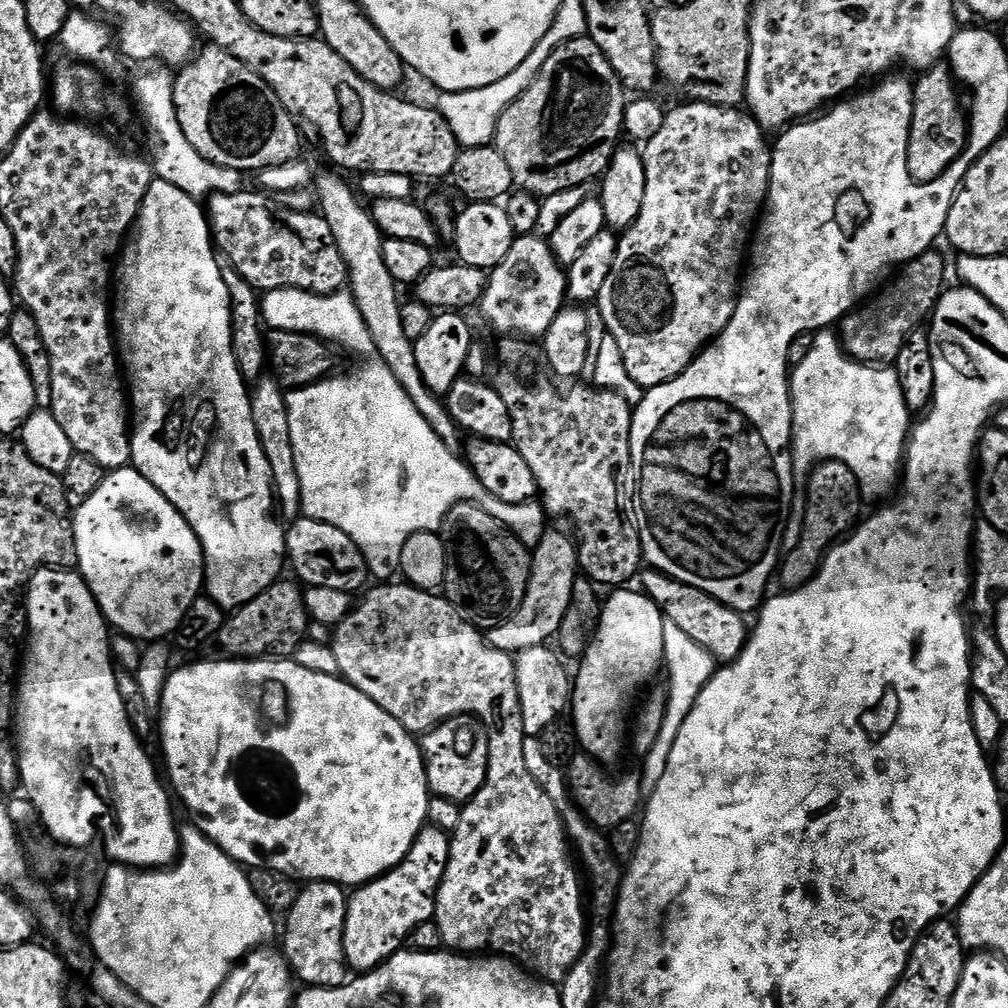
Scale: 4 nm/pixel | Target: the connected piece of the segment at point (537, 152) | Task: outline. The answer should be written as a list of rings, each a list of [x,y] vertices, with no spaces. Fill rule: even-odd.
[[[587,34],[558,46],[538,78],[498,118],[494,146],[510,166],[513,185],[543,198],[599,181],[621,139],[625,103],[624,83]]]

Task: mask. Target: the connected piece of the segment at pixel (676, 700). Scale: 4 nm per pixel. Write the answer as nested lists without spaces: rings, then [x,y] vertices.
[[[665,620],[663,667],[666,672],[668,668],[666,719],[662,722],[662,731],[654,741],[654,747],[642,757],[644,772],[642,771],[640,776],[640,786],[648,794],[654,790],[654,786],[658,786],[662,774],[666,774],[666,766],[670,762],[670,750],[674,750],[674,738],[678,738],[678,734],[682,730],[682,722],[686,722],[686,714],[690,714],[690,710],[694,710],[694,706],[698,702],[698,694],[702,694],[706,682],[710,682],[710,678],[716,675],[718,662],[709,652],[702,650],[702,646],[698,646],[698,642],[694,642],[694,638],[682,634],[682,630],[678,630],[678,626],[674,626],[674,622]]]

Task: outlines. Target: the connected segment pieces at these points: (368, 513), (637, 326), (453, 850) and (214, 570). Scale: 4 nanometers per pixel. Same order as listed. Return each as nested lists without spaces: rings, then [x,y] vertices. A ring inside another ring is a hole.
[[[297,288],[265,292],[262,296],[262,320],[269,329],[319,336],[337,349],[345,348],[356,356],[370,356],[372,359],[362,361],[349,376],[333,374],[316,384],[289,391],[286,406],[290,418],[290,446],[294,446],[294,466],[298,466],[298,482],[302,488],[300,506],[303,515],[309,520],[338,526],[346,538],[359,546],[360,553],[368,560],[369,573],[380,579],[377,581],[391,581],[400,570],[402,546],[406,546],[414,534],[439,533],[446,514],[450,514],[455,504],[479,504],[486,514],[519,536],[521,542],[529,546],[539,544],[546,531],[543,504],[507,504],[494,498],[494,494],[487,492],[482,482],[478,482],[467,463],[449,450],[438,434],[434,434],[430,422],[426,422],[426,418],[418,414],[418,406],[410,402],[410,394],[406,394],[398,378],[390,374],[390,366],[378,358],[372,358],[376,356],[374,338],[370,338],[370,330],[366,330],[366,322],[351,291],[332,292],[329,296],[315,296],[313,292]]]
[[[684,102],[681,105],[681,108],[676,108],[673,112],[671,109],[665,115],[662,130],[658,130],[658,134],[654,134],[654,138],[650,138],[648,143],[643,145],[646,195],[642,197],[642,210],[636,221],[619,237],[614,266],[610,270],[610,278],[606,278],[606,286],[602,286],[602,294],[598,301],[600,316],[608,327],[605,328],[607,335],[612,336],[614,342],[618,342],[618,350],[622,350],[624,375],[631,383],[633,380],[640,390],[657,388],[681,376],[691,366],[693,360],[722,334],[722,330],[726,330],[726,326],[734,318],[738,293],[742,288],[742,273],[745,271],[746,257],[750,252],[750,241],[758,224],[758,217],[765,207],[768,183],[772,177],[772,148],[764,141],[766,139],[764,129],[751,114],[736,108],[720,108],[716,104]]]
[[[407,582],[389,583],[387,586],[376,586],[373,592],[363,593],[364,601],[357,603],[352,611],[335,625],[336,632],[330,637],[330,643],[334,650],[334,658],[338,660],[338,670],[340,676],[347,680],[366,698],[378,702],[390,718],[394,718],[400,725],[413,734],[423,734],[431,728],[436,728],[444,720],[449,720],[455,716],[475,716],[488,732],[488,769],[486,770],[486,782],[478,794],[462,807],[462,822],[458,822],[458,830],[451,833],[450,858],[446,862],[446,874],[442,878],[440,888],[436,891],[436,914],[435,922],[438,930],[442,934],[442,945],[445,949],[457,954],[488,954],[511,958],[520,965],[521,969],[527,970],[533,976],[550,984],[557,986],[563,984],[564,979],[578,958],[584,953],[584,948],[588,944],[588,934],[590,923],[588,916],[584,913],[584,900],[586,904],[586,884],[582,879],[581,869],[570,851],[570,841],[568,831],[564,828],[564,819],[560,816],[560,811],[554,806],[550,794],[534,782],[530,770],[526,770],[526,754],[524,753],[525,734],[522,726],[522,706],[518,698],[518,686],[516,685],[516,666],[513,657],[509,653],[494,650],[487,644],[486,636],[481,629],[475,628],[469,620],[460,615],[460,611],[455,608],[443,595],[436,592],[423,592],[421,588],[414,588]]]
[[[159,178],[153,179],[150,190],[146,190],[146,198],[140,207],[140,214],[127,237],[114,272],[114,340],[118,345],[118,360],[126,377],[126,388],[130,393],[130,420],[134,427],[130,432],[132,441],[131,467],[137,468],[159,492],[170,501],[186,518],[186,522],[199,538],[204,551],[204,583],[206,595],[225,610],[235,610],[241,604],[250,602],[281,579],[283,568],[286,568],[286,528],[278,519],[276,491],[272,489],[270,462],[266,462],[266,453],[262,450],[262,442],[258,442],[258,430],[254,430],[254,414],[250,388],[238,370],[238,362],[234,362],[232,335],[230,334],[230,294],[226,290],[226,282],[222,282],[221,261],[212,243],[212,231],[208,228],[208,218],[201,201],[195,200],[190,194],[178,190],[178,186],[170,186],[170,182]]]

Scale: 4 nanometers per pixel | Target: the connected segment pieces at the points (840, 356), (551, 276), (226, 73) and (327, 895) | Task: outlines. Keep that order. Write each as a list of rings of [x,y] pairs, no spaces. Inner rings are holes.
[[[821,330],[815,333],[815,338],[814,346],[810,346],[810,354],[806,354],[806,358],[803,362],[795,365],[790,372],[790,387],[792,389],[792,474],[795,483],[800,486],[807,485],[808,478],[812,475],[812,469],[815,468],[817,464],[826,460],[837,460],[846,466],[850,466],[850,470],[854,470],[854,478],[858,478],[863,495],[867,497],[867,499],[869,496],[870,499],[876,500],[883,492],[890,491],[892,487],[895,489],[902,476],[904,454],[910,435],[910,420],[908,424],[910,413],[906,406],[906,398],[902,398],[900,379],[898,378],[895,367],[860,364],[858,361],[852,359],[852,357],[844,351],[844,346],[840,343],[839,335],[837,335],[835,331]]]
[[[540,234],[517,236],[510,246],[510,254],[498,262],[498,266],[487,273],[487,284],[484,296],[478,303],[478,310],[484,320],[504,338],[543,338],[546,330],[550,330],[550,322],[558,318],[560,309],[565,307],[568,294],[568,277],[556,255],[552,253],[552,245]]]
[[[216,44],[201,47],[196,55],[175,73],[174,110],[178,114],[178,126],[186,134],[190,146],[210,162],[223,168],[233,168],[241,174],[259,174],[270,166],[286,166],[297,159],[300,152],[300,136],[296,133],[297,121],[291,112],[270,90],[268,83],[257,72],[247,68],[234,54],[226,54]]]
[[[328,880],[308,882],[301,887],[298,902],[286,914],[288,920],[282,924],[284,959],[288,961],[293,977],[301,985],[314,988],[337,988],[350,976],[344,961],[344,923],[348,913],[348,896],[339,884]]]

